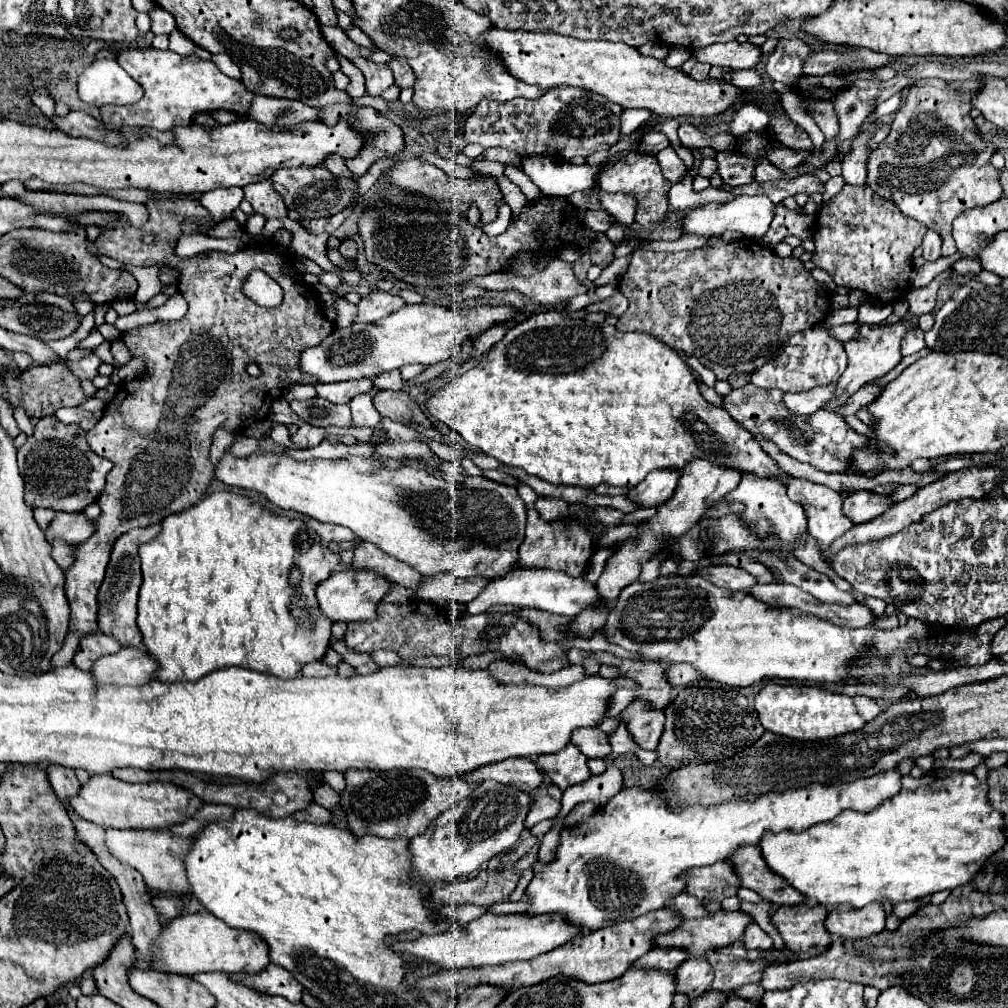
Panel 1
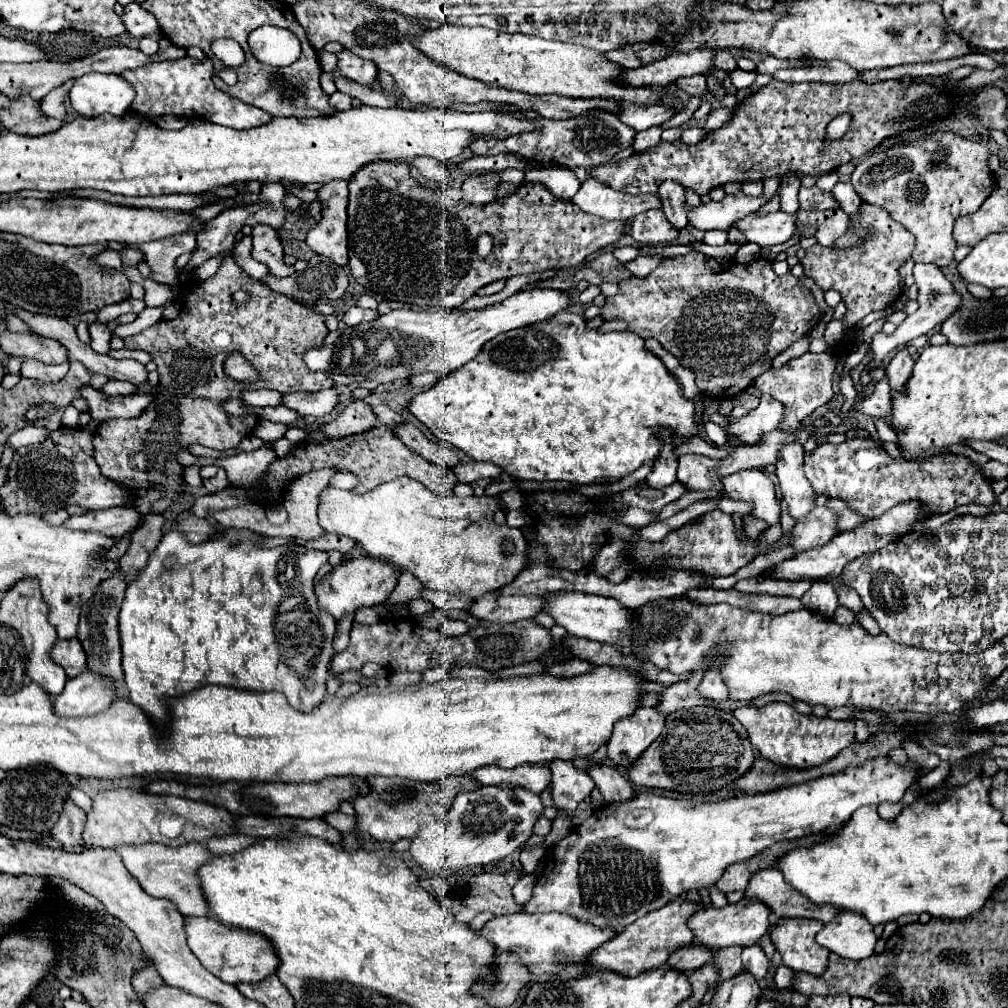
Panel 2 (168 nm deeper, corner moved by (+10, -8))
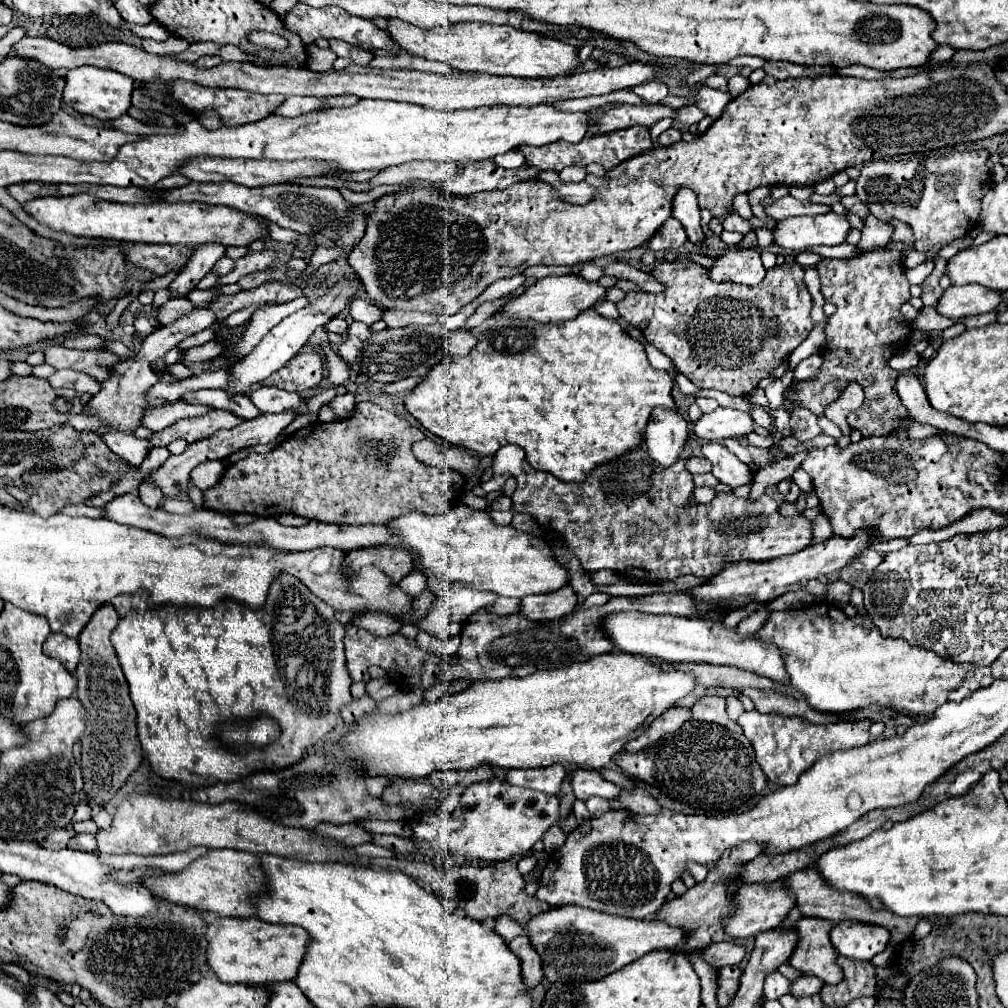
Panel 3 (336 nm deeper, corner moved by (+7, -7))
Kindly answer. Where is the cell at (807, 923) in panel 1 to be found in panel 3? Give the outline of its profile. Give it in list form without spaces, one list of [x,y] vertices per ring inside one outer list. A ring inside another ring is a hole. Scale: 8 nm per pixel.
[[[804,917],[796,921],[796,931],[800,935],[800,943],[790,957],[790,965],[806,975],[814,975],[828,985],[836,985],[844,979],[842,969],[836,959],[838,953],[830,943],[832,921],[826,919],[810,919]]]

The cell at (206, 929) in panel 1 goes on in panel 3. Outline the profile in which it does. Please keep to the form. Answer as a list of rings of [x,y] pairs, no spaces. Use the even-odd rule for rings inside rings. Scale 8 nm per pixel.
[[[226,917],[208,927],[208,963],[224,983],[270,985],[292,981],[304,959],[310,935],[296,925],[272,925],[262,919]]]

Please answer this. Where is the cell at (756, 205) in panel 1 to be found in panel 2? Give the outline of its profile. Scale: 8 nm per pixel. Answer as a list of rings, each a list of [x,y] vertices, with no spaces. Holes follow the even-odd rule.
[[[753,212],[733,222],[731,228],[737,228],[745,234],[747,242],[755,242],[759,246],[773,246],[787,242],[795,232],[801,236],[815,236],[813,226],[795,226],[795,214],[775,212],[775,214],[759,214]]]

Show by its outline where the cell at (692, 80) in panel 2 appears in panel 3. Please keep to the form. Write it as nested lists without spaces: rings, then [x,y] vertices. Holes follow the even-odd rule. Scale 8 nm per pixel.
[[[702,85],[696,93],[696,107],[700,111],[704,111],[710,119],[718,119],[730,101],[732,101],[732,97],[728,93],[722,93],[718,89],[710,89],[706,85]]]

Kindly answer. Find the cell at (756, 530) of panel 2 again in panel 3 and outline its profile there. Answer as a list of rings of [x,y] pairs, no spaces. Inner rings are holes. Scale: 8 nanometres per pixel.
[[[686,443],[678,461],[666,469],[650,459],[642,445],[594,467],[584,483],[560,483],[530,467],[521,447],[506,445],[494,454],[492,471],[518,481],[512,493],[514,513],[528,513],[562,533],[584,571],[610,569],[650,581],[672,581],[680,575],[712,577],[730,561],[770,561],[810,545],[812,523],[806,517],[782,517],[770,495],[752,501],[720,491],[706,505],[692,503],[694,483],[686,471],[690,457],[692,449]]]

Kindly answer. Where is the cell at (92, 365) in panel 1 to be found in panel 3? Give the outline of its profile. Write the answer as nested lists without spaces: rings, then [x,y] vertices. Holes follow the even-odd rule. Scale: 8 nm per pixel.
[[[176,401],[176,403],[168,403],[156,409],[150,409],[144,413],[144,427],[152,429],[152,431],[160,431],[170,427],[172,423],[184,419],[184,417],[194,417],[194,415],[206,415],[211,407],[204,405],[190,405],[184,401]]]

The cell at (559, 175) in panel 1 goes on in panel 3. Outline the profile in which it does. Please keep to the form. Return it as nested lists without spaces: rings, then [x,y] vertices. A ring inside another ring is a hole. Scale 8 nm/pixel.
[[[572,165],[572,167],[564,167],[564,171],[560,171],[560,179],[564,179],[566,183],[580,183],[586,177],[586,167],[580,165]]]

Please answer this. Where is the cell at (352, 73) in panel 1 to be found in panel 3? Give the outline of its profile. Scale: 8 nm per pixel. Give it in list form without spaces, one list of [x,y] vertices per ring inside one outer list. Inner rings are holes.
[[[288,97],[272,113],[282,115],[282,117],[294,117],[294,115],[300,115],[300,113],[316,111],[316,109],[320,109],[322,103],[324,103],[324,97]]]

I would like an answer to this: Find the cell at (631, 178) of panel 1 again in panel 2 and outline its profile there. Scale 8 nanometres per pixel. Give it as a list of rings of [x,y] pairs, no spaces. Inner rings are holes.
[[[663,212],[639,214],[631,222],[631,236],[645,246],[671,244],[677,238],[677,234],[679,232],[665,220]]]

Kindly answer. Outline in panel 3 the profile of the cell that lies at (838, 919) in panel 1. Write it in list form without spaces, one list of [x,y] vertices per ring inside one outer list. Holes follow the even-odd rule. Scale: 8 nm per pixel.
[[[840,921],[832,927],[832,945],[836,951],[850,959],[870,961],[874,955],[884,951],[890,943],[890,931],[878,925],[864,925],[856,921]]]

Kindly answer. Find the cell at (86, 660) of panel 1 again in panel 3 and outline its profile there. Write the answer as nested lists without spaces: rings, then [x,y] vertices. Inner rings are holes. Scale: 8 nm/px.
[[[50,633],[44,641],[44,655],[58,659],[70,673],[74,673],[80,661],[80,647],[76,639],[66,637],[64,633]]]

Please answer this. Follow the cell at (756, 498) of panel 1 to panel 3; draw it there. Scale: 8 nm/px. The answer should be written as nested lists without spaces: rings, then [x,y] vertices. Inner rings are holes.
[[[706,443],[702,447],[702,455],[712,461],[712,473],[730,487],[740,487],[752,481],[750,469],[724,445],[720,443]]]

